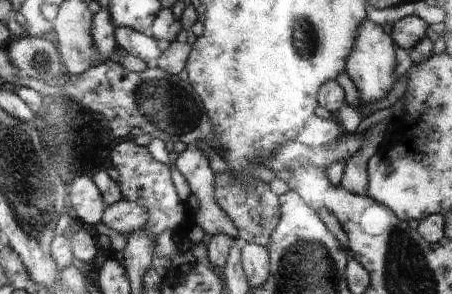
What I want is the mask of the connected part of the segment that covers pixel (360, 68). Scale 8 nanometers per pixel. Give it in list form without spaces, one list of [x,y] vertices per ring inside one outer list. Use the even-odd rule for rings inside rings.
[[[367,19],[358,32],[356,43],[352,47],[353,52],[346,59],[345,72],[358,89],[361,105],[372,105],[386,97],[386,93],[392,89],[397,74],[398,47],[392,38],[392,34],[386,33],[382,25],[376,25]]]

